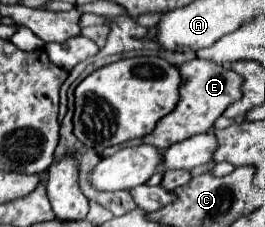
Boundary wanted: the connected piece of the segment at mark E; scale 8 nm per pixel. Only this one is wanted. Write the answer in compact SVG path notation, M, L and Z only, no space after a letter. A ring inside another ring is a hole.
M192 59L192 61L186 61L184 65L180 65L180 75L182 75L182 87L180 87L178 107L170 115L162 117L162 121L158 121L152 135L130 141L130 143L134 143L134 145L148 143L148 145L164 151L174 143L180 143L188 137L208 131L214 125L214 121L226 111L226 107L242 97L242 91L240 91L242 77L228 65L214 65L212 61Z

